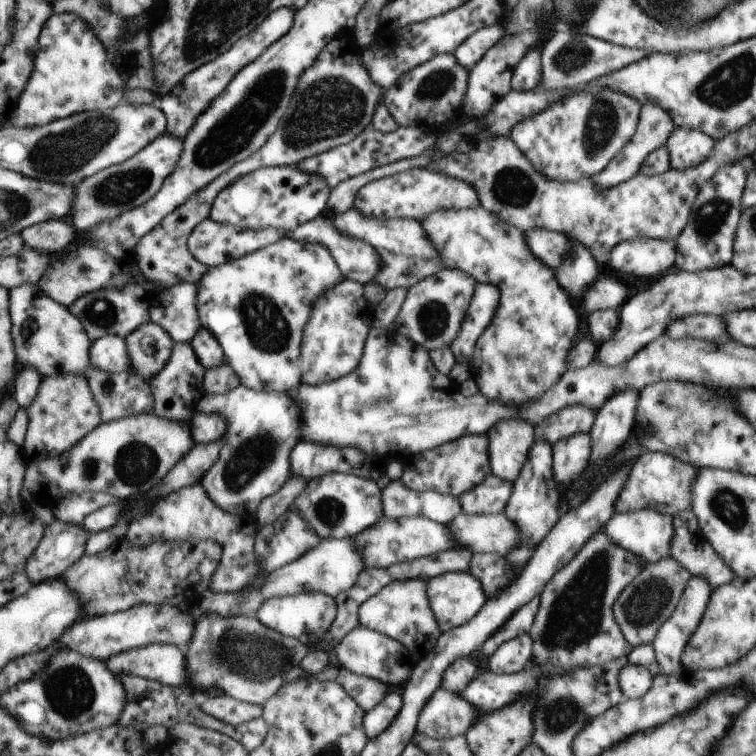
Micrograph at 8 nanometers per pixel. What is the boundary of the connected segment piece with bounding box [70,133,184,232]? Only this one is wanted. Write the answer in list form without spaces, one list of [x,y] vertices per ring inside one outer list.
[[[164,133],[128,161],[121,165],[111,166],[87,178],[79,187],[75,188],[78,196],[76,196],[70,219],[81,232],[84,230],[89,232],[106,220],[114,220],[124,212],[144,206],[150,198],[154,198],[158,194],[158,190],[174,172],[183,152],[183,140],[177,135]]]

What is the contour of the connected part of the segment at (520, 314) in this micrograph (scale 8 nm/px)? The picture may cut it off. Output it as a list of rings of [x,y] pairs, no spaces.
[[[482,205],[466,210],[438,210],[421,225],[443,255],[446,269],[460,269],[482,283],[494,280],[494,286],[502,286],[498,322],[478,342],[478,350],[469,361],[478,388],[488,399],[508,406],[536,401],[566,372],[566,358],[578,332],[576,310],[554,280],[554,272],[530,254],[518,228],[502,222]]]

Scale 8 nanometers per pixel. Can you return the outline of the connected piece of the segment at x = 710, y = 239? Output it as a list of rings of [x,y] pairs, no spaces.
[[[750,154],[744,160],[726,166],[716,176],[710,178],[710,182],[701,186],[700,191],[695,194],[689,224],[676,239],[678,246],[675,270],[702,271],[730,265],[733,260],[736,232],[744,209],[744,192],[754,165],[754,159]]]

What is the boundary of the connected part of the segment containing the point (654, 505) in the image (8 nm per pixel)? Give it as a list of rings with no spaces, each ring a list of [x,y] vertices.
[[[644,451],[630,470],[626,484],[616,500],[616,513],[654,509],[672,516],[693,505],[693,488],[697,484],[698,467],[690,462],[676,460],[672,454]]]

